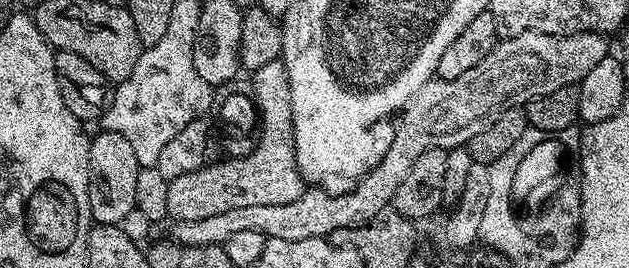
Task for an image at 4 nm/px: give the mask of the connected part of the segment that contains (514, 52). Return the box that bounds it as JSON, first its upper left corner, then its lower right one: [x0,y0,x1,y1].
[170,32,608,246]

